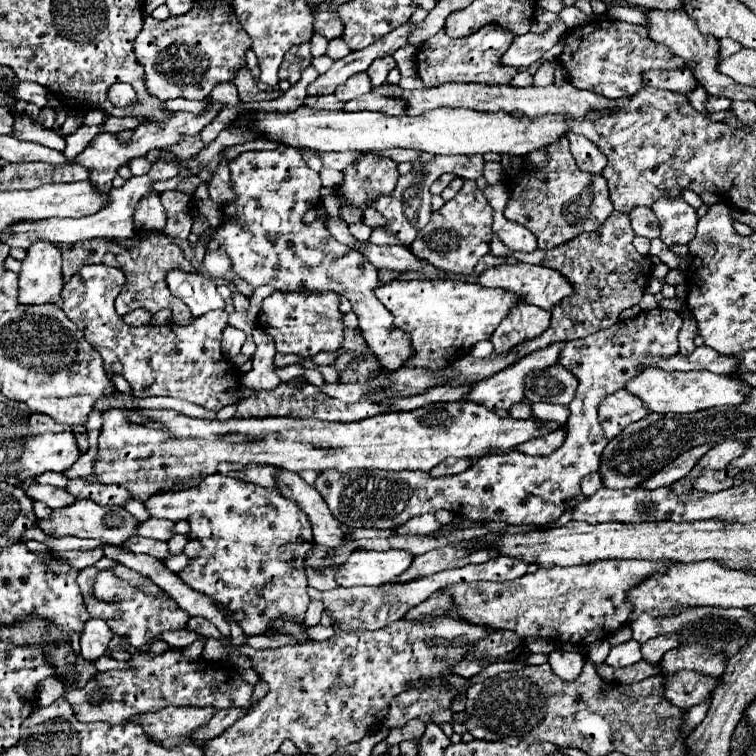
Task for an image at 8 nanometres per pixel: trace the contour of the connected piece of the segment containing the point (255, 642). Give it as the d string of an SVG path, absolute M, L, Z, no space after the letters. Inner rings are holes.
M244 636L246 642L252 646L252 648L258 648L258 650L264 650L264 648L278 648L278 646L284 646L284 644L296 644L292 640L292 636L278 636L278 638L266 638L266 636Z

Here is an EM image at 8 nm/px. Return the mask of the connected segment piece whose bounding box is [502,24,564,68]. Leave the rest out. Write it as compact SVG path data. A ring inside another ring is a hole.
M552 24L550 30L544 32L544 34L532 34L530 32L530 34L514 36L514 40L510 44L510 50L504 54L502 62L506 66L516 66L516 68L524 66L524 68L528 68L530 64L538 62L542 58L542 54L556 44L556 40L562 32L564 32L562 24Z

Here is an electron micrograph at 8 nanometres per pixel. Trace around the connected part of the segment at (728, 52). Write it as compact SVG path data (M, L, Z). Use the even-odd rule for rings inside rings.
M724 38L722 42L720 42L720 58L728 58L728 56L732 56L732 54L736 54L736 52L740 52L740 44L738 42L732 42L732 40L728 40L728 38Z

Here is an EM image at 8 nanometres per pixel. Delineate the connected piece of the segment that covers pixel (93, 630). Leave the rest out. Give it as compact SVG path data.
M100 618L88 620L80 634L80 654L86 660L98 660L108 650L108 642L112 640L112 630Z

